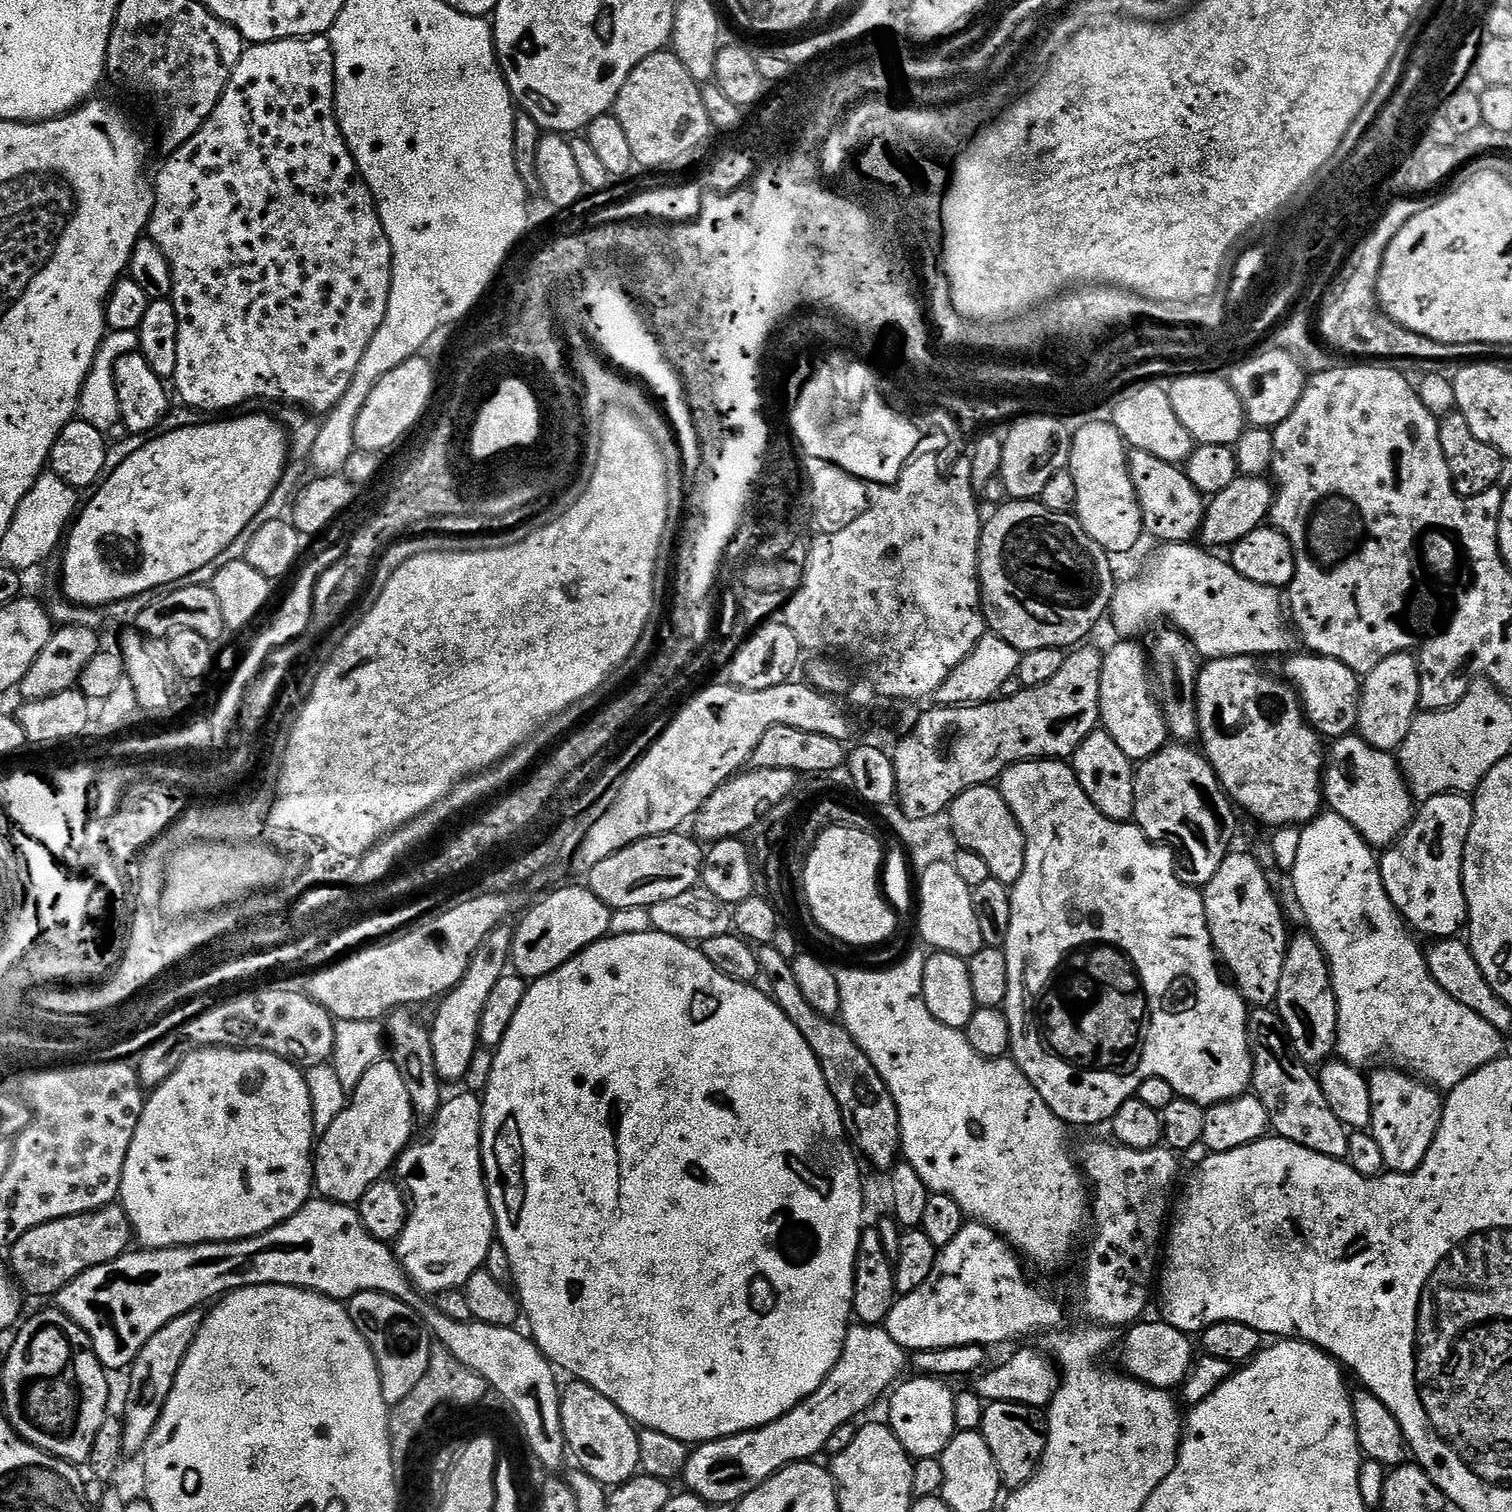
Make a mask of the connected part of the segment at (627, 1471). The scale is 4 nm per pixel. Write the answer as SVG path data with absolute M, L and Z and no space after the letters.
M578 1379L568 1383L572 1384L563 1385L560 1394L560 1421L567 1451L576 1458L577 1467L607 1488L631 1480L641 1469L637 1425L606 1394L598 1394L594 1386Z

